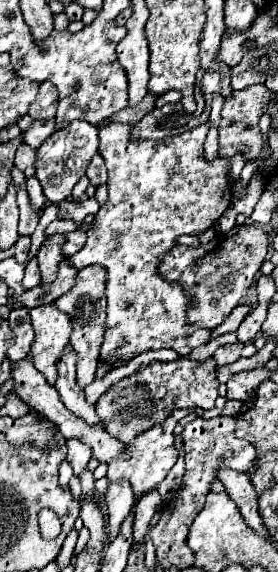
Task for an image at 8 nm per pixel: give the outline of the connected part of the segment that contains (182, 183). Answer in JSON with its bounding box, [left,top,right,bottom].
[68,124,232,362]

